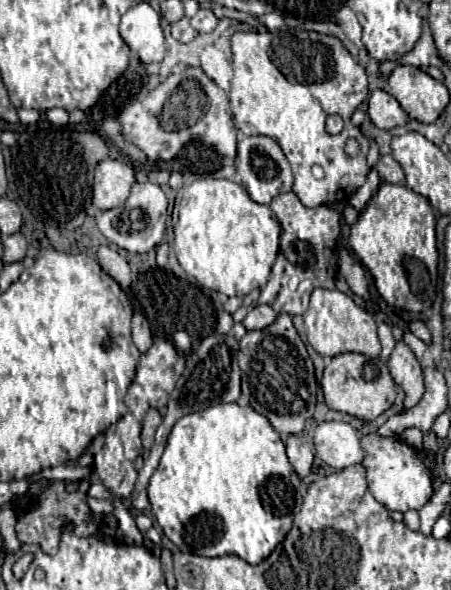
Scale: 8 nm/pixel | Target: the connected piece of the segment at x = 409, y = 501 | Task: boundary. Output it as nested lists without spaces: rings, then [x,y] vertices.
[[[368,434],[362,438],[362,450],[364,450],[364,462],[368,488],[372,496],[384,504],[390,512],[408,512],[408,510],[422,510],[424,504],[432,498],[432,476],[426,464],[422,462],[420,454],[410,448],[400,438],[380,438],[376,434]]]

